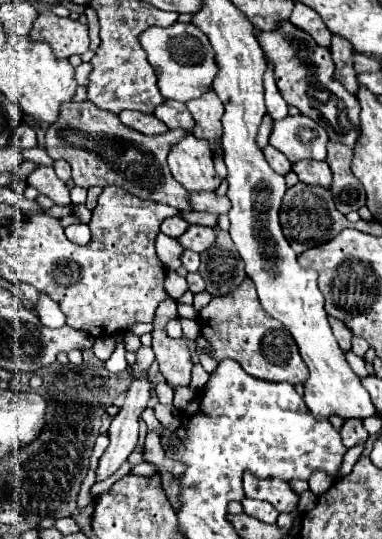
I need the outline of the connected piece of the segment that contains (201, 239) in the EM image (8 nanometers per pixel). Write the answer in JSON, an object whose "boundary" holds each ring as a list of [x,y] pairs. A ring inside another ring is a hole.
{"boundary":[[[191,226],[179,240],[179,244],[187,250],[193,250],[197,254],[205,252],[209,246],[213,246],[215,242],[215,230],[213,228],[207,228],[207,226]]]}

